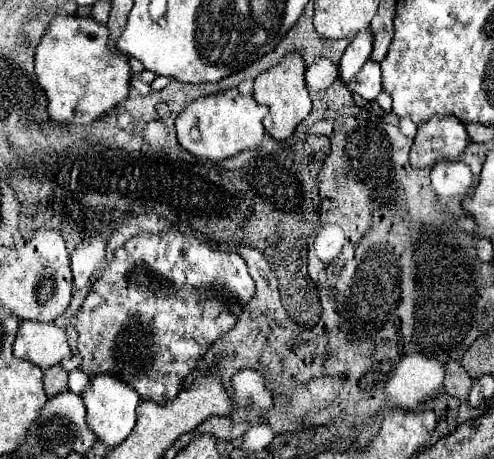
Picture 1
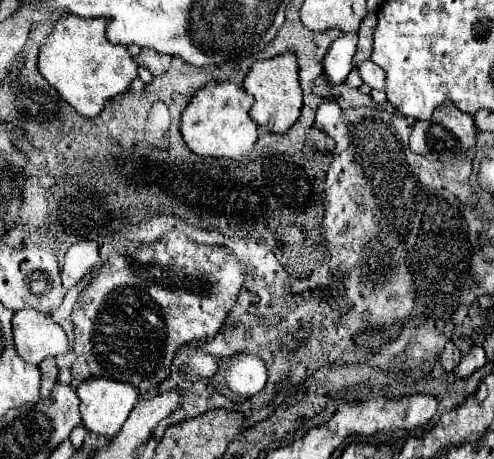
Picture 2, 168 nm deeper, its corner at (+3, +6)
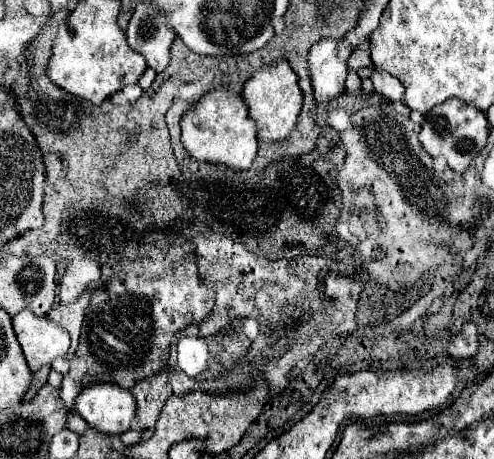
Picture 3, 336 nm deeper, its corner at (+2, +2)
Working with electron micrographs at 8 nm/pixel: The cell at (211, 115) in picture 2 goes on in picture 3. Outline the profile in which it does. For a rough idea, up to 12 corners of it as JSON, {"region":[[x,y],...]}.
{"region":[[212,89],[180,121],[186,151],[248,169],[256,125],[244,99]]}

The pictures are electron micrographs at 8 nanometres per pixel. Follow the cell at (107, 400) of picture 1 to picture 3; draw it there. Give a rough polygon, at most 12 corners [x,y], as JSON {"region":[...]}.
{"region":[[96,383],[74,409],[98,433],[122,435],[134,395]]}

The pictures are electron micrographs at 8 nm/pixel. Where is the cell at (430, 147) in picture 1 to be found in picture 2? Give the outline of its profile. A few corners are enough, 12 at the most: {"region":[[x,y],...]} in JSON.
{"region":[[453,103],[417,121],[411,149],[431,161],[463,159],[477,141],[473,115]]}

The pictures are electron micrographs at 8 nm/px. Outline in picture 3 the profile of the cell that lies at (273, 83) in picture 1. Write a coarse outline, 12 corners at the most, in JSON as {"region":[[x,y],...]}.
{"region":[[286,59],[258,69],[242,97],[262,141],[282,141],[302,109]]}

